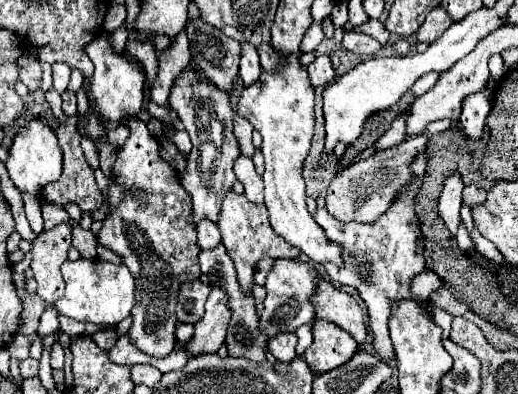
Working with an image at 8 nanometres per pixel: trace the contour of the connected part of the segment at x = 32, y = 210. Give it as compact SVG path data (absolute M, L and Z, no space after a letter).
M25 193L23 195L23 201L25 201L25 215L27 215L27 221L29 225L35 229L35 233L39 235L43 231L43 219L41 219L41 205L39 205L39 199L31 193Z

